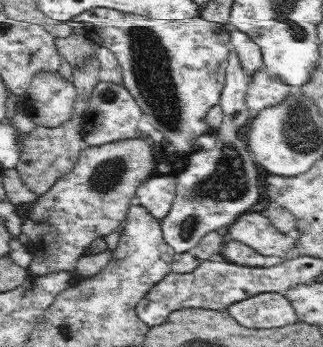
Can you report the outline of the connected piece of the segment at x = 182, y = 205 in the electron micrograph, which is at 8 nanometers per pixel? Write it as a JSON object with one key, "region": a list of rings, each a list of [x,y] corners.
{"region":[[[212,131],[212,134],[216,136],[216,145],[212,149],[207,151],[195,149],[188,156],[186,168],[171,168],[169,172],[176,179],[177,192],[168,214],[162,218],[160,223],[163,237],[176,255],[190,252],[191,248],[198,246],[203,236],[208,235],[208,232],[216,232],[218,228],[234,224],[240,214],[248,213],[252,206],[260,201],[260,174],[258,174],[258,168],[252,160],[242,132],[238,138],[236,132],[217,131]]]}

